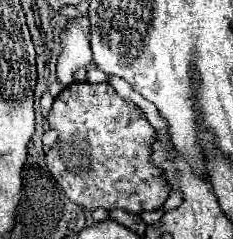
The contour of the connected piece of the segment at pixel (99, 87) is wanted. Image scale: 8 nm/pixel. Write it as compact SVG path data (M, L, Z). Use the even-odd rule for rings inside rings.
M71 83L57 97L47 117L49 125L59 133L55 145L45 155L45 163L53 179L63 187L65 195L87 211L95 209L123 209L129 213L143 213L159 209L169 197L169 187L163 183L161 169L151 163L151 139L155 129L149 125L141 107L125 101L109 83Z

